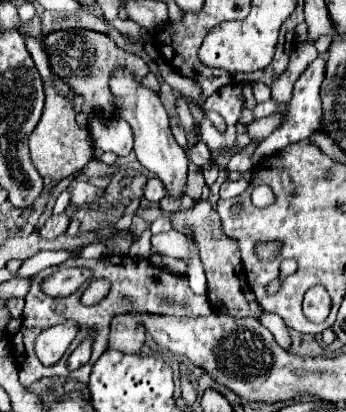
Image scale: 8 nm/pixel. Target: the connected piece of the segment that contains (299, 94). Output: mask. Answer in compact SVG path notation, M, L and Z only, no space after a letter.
M317 58L317 60L313 60L313 62L305 68L305 72L297 78L295 90L293 90L293 98L291 98L289 104L277 106L273 100L269 100L269 102L257 104L257 106L251 110L251 114L253 114L255 120L257 120L257 118L263 118L263 116L269 116L269 114L273 114L273 112L277 112L277 110L285 116L283 124L267 138L267 142L261 142L261 144L257 146L257 150L255 150L255 154L253 154L253 164L255 164L255 166L259 166L265 158L273 156L275 152L283 150L285 146L289 146L289 144L293 144L293 142L299 142L299 140L305 140L305 138L309 138L309 134L323 130L323 128L319 128L319 116L321 116L321 112L319 112L319 86L321 86L323 78L325 78L325 60L323 60L323 58Z

